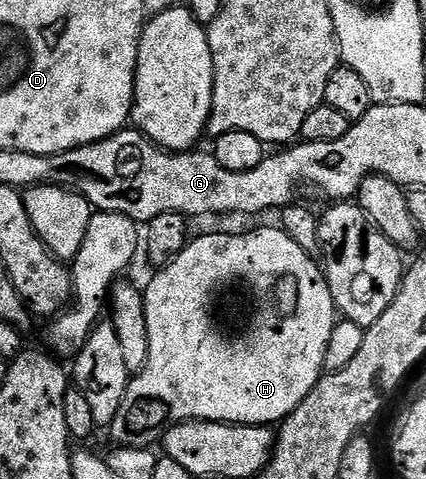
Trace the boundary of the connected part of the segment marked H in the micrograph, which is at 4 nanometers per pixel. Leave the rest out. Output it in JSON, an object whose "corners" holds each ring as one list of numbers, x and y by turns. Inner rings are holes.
{"corners":[[274,226,274,228,258,228,255,232,242,232,239,236,197,236,198,235,195,235,193,239,187,243,185,250,183,250,172,263,159,267,157,271,155,271,158,273,151,278,150,285,145,285,144,295,146,298,146,317,148,318,148,362,144,366,144,370,137,373,137,375,131,379,130,385,126,387,124,402,120,402,120,410,116,410,116,418,108,425,108,432,110,432,111,438,114,439,113,443,115,445,124,448,148,448,157,445,170,427,174,424,182,424,186,420,215,420,221,424,277,425,294,413,296,406,300,406,300,402,304,402,304,398,308,398,310,391,318,385,319,380,321,380,324,375,326,366,324,354,328,350,328,338,332,338,332,330,336,323,336,309,332,294,328,290,326,276,321,270,319,261,315,259,311,253,300,250,300,246,296,246,296,242,292,242,292,238,288,238,288,234,284,234,281,227,278,226]]}

